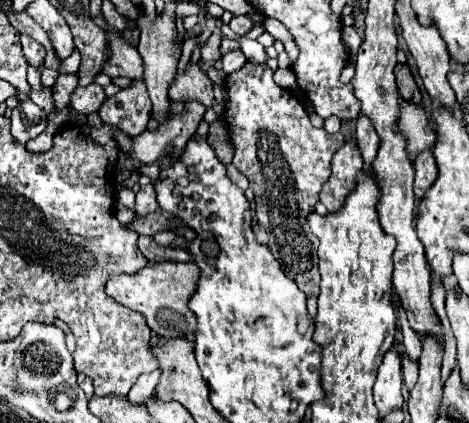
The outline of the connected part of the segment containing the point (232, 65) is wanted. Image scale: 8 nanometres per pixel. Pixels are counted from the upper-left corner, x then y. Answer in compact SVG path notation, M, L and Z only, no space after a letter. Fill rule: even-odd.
M232 51L232 53L228 53L228 55L222 57L222 71L224 71L226 75L230 75L230 73L238 71L244 63L246 63L244 53L242 53L242 51Z

